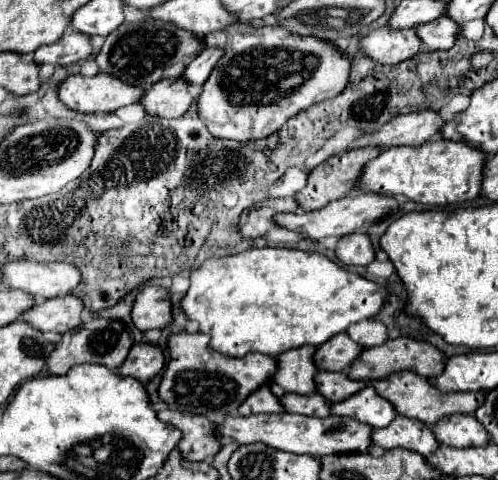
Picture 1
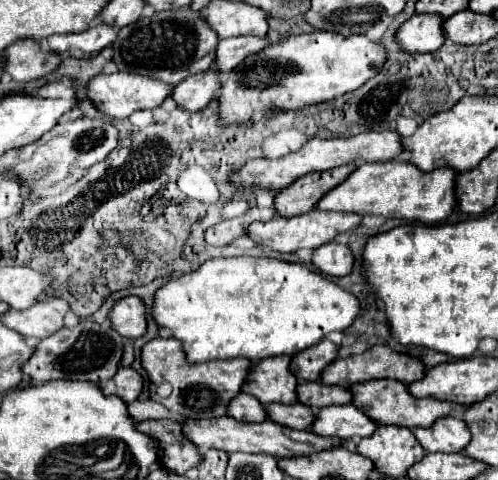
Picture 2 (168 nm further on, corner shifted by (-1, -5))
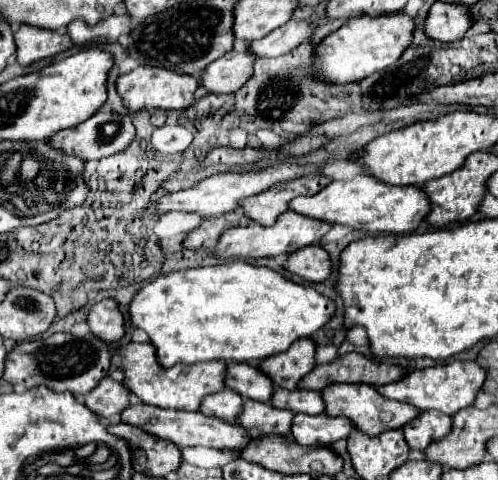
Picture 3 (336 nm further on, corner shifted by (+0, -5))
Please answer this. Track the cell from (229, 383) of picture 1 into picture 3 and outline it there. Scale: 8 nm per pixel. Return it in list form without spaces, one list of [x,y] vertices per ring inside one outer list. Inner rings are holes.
[[[126,344],[120,350],[124,358],[124,384],[132,394],[136,394],[144,404],[158,408],[174,408],[174,410],[190,410],[198,412],[202,398],[208,394],[220,392],[226,386],[226,364],[224,362],[202,362],[202,364],[176,364],[172,368],[162,368],[154,350],[154,344]]]

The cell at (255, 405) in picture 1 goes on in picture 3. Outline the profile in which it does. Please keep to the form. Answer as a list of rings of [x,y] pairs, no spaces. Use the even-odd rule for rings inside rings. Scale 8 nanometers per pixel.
[[[226,388],[218,394],[206,396],[200,410],[206,416],[216,416],[226,422],[236,422],[238,414],[242,412],[242,398],[238,394],[234,394],[234,390]]]

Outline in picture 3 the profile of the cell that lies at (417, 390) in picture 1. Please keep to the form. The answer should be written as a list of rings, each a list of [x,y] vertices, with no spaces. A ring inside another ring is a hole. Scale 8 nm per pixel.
[[[336,384],[336,386],[328,386],[326,390],[322,390],[322,396],[326,400],[326,414],[354,418],[354,426],[358,430],[366,432],[368,436],[382,434],[382,432],[386,432],[390,428],[402,428],[406,422],[414,420],[420,414],[414,406],[408,406],[406,402],[384,398],[382,394],[378,394],[378,390],[374,386]]]

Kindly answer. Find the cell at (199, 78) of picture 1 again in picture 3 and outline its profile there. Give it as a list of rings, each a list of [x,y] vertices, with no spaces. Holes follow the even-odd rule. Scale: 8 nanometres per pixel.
[[[288,20],[280,28],[272,30],[268,36],[248,42],[248,50],[250,50],[250,54],[254,54],[254,58],[282,56],[282,54],[290,52],[292,48],[296,48],[298,44],[306,42],[310,38],[312,30],[314,30],[314,26],[308,22]]]

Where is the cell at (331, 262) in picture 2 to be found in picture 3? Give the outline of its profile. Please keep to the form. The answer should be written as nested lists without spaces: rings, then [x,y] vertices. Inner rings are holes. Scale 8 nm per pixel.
[[[308,246],[298,252],[292,252],[286,262],[286,268],[306,280],[322,282],[332,274],[332,260],[324,248]]]

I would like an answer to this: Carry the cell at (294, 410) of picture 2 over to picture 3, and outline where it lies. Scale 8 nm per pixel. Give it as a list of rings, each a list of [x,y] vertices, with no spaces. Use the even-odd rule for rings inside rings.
[[[246,400],[238,422],[246,430],[250,430],[252,434],[286,436],[290,432],[294,416],[296,414],[290,412],[290,410],[278,410],[278,408],[272,408],[270,404]]]

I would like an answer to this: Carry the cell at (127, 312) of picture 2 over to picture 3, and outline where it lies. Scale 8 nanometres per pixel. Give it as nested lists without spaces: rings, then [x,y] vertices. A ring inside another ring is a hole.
[[[104,298],[102,302],[94,304],[88,314],[88,324],[94,332],[94,336],[102,338],[108,344],[120,342],[126,334],[126,322],[118,308],[118,302],[114,298]]]

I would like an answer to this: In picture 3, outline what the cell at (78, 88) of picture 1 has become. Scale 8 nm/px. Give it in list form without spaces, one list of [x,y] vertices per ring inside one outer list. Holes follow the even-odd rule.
[[[138,66],[132,72],[116,78],[116,90],[124,100],[124,106],[130,112],[148,110],[148,108],[166,108],[166,110],[182,110],[194,104],[194,90],[198,88],[198,76],[176,74],[172,70],[154,68],[154,66]]]

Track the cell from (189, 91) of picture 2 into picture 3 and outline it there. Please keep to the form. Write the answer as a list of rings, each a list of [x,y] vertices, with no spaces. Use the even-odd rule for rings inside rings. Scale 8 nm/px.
[[[235,39],[230,54],[224,54],[204,70],[200,86],[206,88],[210,94],[236,92],[252,76],[254,56],[248,50],[248,42]]]

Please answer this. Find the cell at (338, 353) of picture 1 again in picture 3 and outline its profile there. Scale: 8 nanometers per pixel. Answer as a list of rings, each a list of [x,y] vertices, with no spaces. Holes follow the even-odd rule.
[[[310,338],[294,342],[286,352],[266,358],[260,368],[274,380],[276,386],[294,390],[298,382],[316,366],[316,344]]]

